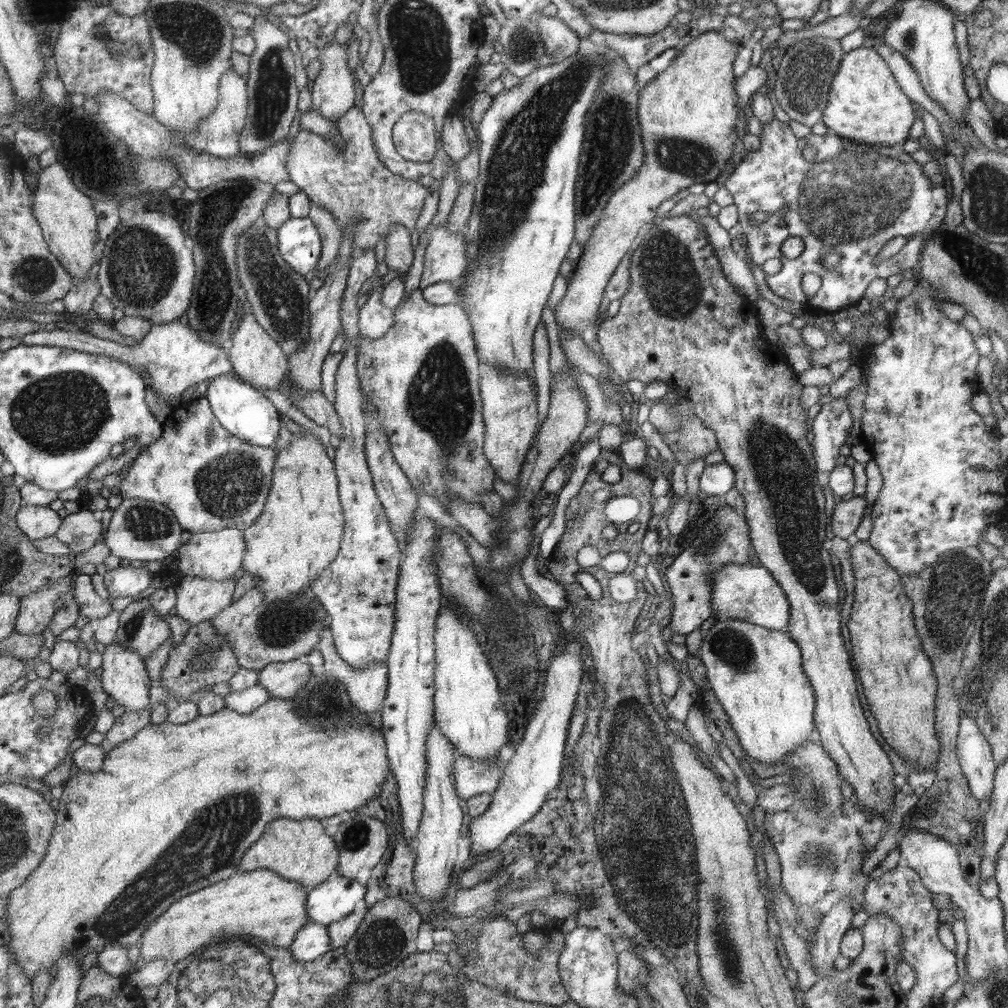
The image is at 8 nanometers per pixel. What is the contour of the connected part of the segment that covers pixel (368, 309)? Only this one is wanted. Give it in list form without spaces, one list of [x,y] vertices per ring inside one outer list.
[[[376,273],[376,275],[379,279],[368,291],[372,290],[370,297],[368,297],[364,306],[358,310],[360,336],[372,341],[384,337],[390,331],[392,325],[394,325],[394,309],[388,309],[382,305],[381,294],[383,287],[380,287],[380,284],[382,284],[383,278],[379,276],[379,273]]]

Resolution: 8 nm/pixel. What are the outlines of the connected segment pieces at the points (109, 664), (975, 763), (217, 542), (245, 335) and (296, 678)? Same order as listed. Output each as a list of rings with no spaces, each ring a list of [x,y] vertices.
[[[117,642],[100,647],[100,654],[102,654],[103,661],[102,675],[99,679],[104,692],[114,698],[117,704],[124,706],[128,712],[145,710],[151,704],[148,691],[151,685],[154,685],[146,668],[145,659]]]
[[[969,714],[960,718],[956,738],[958,763],[976,801],[992,795],[997,764],[994,762],[990,743],[984,738],[975,719]]]
[[[224,528],[224,530],[192,533],[191,538],[181,544],[176,556],[176,569],[169,576],[172,577],[173,587],[178,585],[184,576],[197,576],[206,580],[226,580],[231,578],[240,568],[244,567],[245,537],[242,529]]]
[[[246,307],[246,312],[242,312],[241,315],[242,321],[232,334],[232,347],[227,352],[234,373],[244,383],[250,384],[258,390],[280,389],[282,379],[288,374],[288,357],[285,352],[282,352],[282,348],[279,348],[278,342],[275,342],[256,321],[249,307]]]
[[[304,658],[273,662],[259,670],[258,685],[263,686],[274,698],[294,699],[300,689],[310,684],[313,669]]]

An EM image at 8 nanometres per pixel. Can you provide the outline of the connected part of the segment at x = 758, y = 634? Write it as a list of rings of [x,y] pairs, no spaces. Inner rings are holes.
[[[729,618],[706,629],[698,656],[705,666],[705,678],[722,704],[730,726],[736,732],[740,746],[752,760],[762,764],[780,764],[790,752],[795,752],[810,740],[814,728],[814,690],[804,671],[801,648],[788,632],[778,632],[752,624],[750,621]]]

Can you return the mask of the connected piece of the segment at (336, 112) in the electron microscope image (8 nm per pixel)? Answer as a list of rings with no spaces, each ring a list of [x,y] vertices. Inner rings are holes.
[[[337,41],[329,42],[319,52],[322,69],[312,86],[312,107],[328,120],[344,116],[356,100],[354,76],[344,60],[347,54]]]

